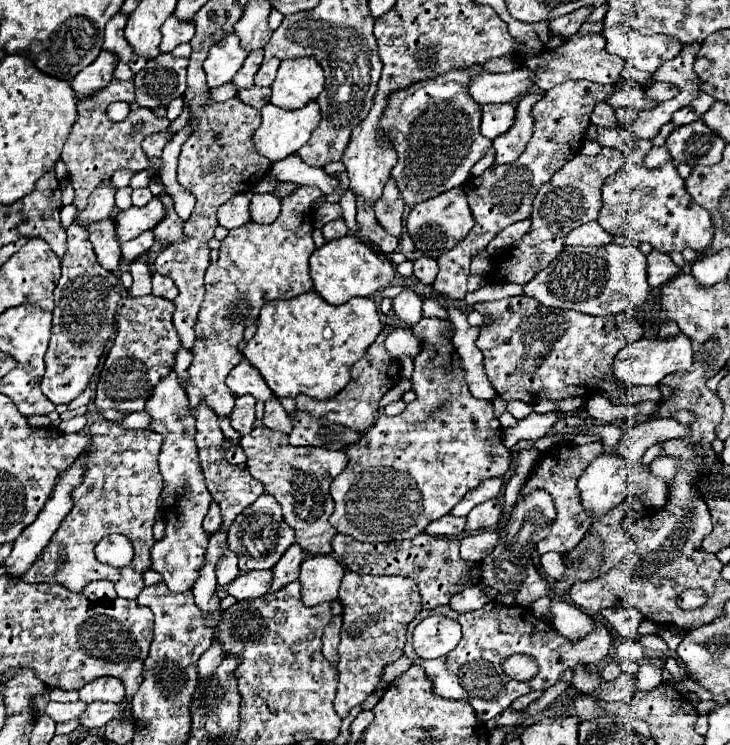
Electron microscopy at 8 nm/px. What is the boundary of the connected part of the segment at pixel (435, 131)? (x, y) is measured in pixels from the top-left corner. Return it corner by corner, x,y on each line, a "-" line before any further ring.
470,66
448,72
438,80
424,80
408,90
392,92
380,126
382,132
390,134
394,150
398,152
392,178
406,204
412,206
430,200
466,182
472,166
492,146
492,142
480,134
482,110
468,94
468,80
480,72
484,72
482,66

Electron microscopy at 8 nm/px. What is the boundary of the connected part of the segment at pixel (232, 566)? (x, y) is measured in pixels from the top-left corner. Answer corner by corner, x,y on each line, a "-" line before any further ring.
228,550
228,552
222,556
222,560
218,560
218,564
216,564
216,580
218,580
220,584
232,582
232,580
240,574
236,564
238,564
238,560
236,560
234,552

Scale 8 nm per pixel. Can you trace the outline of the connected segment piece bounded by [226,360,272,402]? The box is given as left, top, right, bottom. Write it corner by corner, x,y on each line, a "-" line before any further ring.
242,360
238,366
234,366
234,370
226,378
226,384
234,396
250,394
256,400
264,400
264,402
272,398
272,390
264,384
260,372
246,360

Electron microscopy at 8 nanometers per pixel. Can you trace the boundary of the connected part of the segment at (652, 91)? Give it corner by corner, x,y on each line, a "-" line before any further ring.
656,82
656,84
652,84
650,88
646,88
644,92
646,92
646,96
648,96
650,100
664,102
664,100
670,100
670,98
674,98
674,96
678,94
678,86
668,84
668,82

